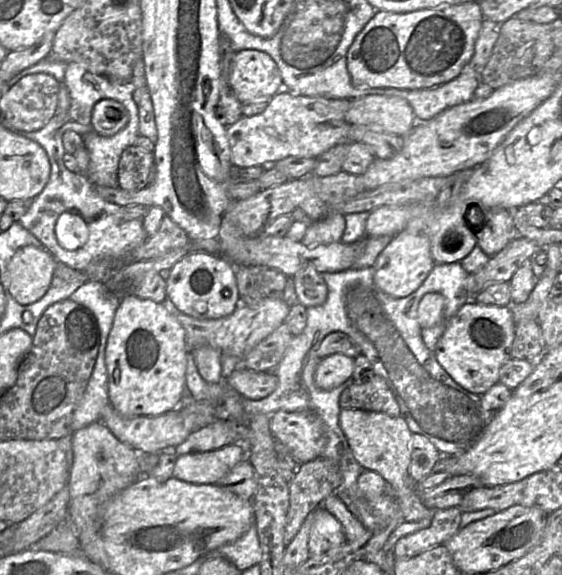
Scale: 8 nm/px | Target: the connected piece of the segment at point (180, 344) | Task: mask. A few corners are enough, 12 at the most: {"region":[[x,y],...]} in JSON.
{"region":[[120,300],[105,352],[124,417],[173,410],[184,328],[168,304]]}

